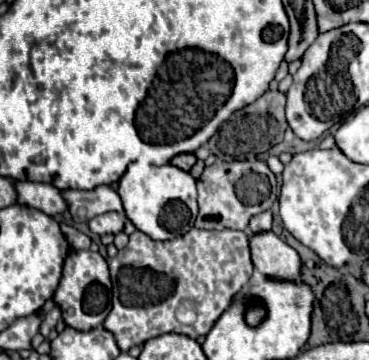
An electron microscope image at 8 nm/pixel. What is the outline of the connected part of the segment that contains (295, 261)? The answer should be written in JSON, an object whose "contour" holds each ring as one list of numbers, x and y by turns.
{"contour":[[273,232,263,236,249,236,251,256,255,268,265,276,281,282,299,282,303,262,299,254]]}

